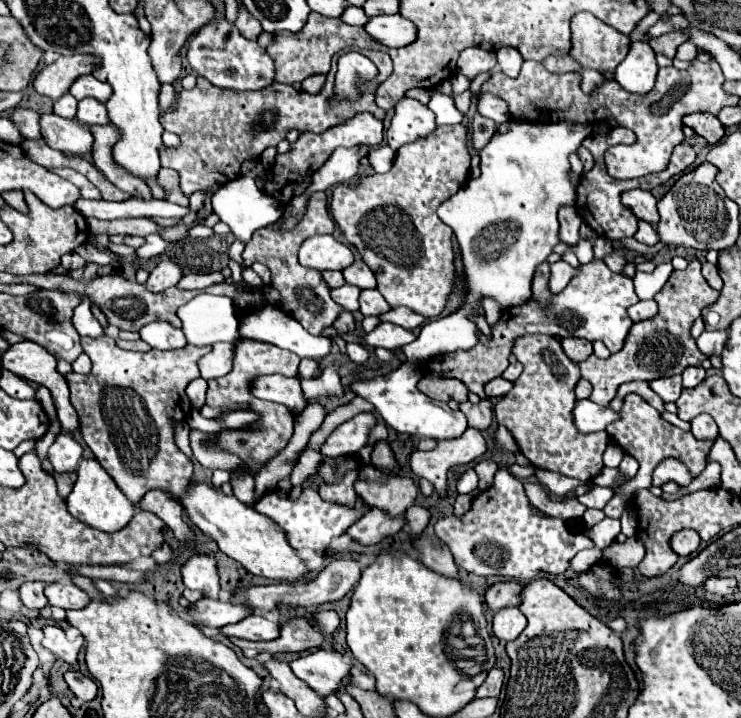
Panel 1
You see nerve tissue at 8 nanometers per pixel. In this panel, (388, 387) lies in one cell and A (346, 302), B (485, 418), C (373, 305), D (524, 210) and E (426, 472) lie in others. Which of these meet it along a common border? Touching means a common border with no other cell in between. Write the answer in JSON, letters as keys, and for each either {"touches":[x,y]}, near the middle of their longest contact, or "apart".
{"A":"apart","B":{"touches":[465,417]},"C":"apart","D":{"touches":[413,363]},"E":{"touches":[454,437]}}

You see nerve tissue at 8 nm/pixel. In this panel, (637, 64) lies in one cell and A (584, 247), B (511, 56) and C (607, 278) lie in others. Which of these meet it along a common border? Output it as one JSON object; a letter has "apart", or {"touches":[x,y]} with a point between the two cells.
{"A":"apart","B":"apart","C":"apart"}

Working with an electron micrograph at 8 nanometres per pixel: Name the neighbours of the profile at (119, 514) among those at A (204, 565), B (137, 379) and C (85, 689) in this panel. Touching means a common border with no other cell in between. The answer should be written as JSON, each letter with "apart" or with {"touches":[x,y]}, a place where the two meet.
{"A":"apart","B":{"touches":[116,483]},"C":"apart"}

